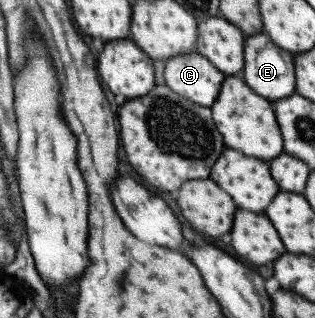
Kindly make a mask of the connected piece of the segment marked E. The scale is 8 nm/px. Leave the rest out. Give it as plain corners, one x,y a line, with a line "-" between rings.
265,32
245,36
242,53
243,68
240,77
247,86
251,86
251,90
255,90
255,94
273,103
294,92
293,54
275,46

